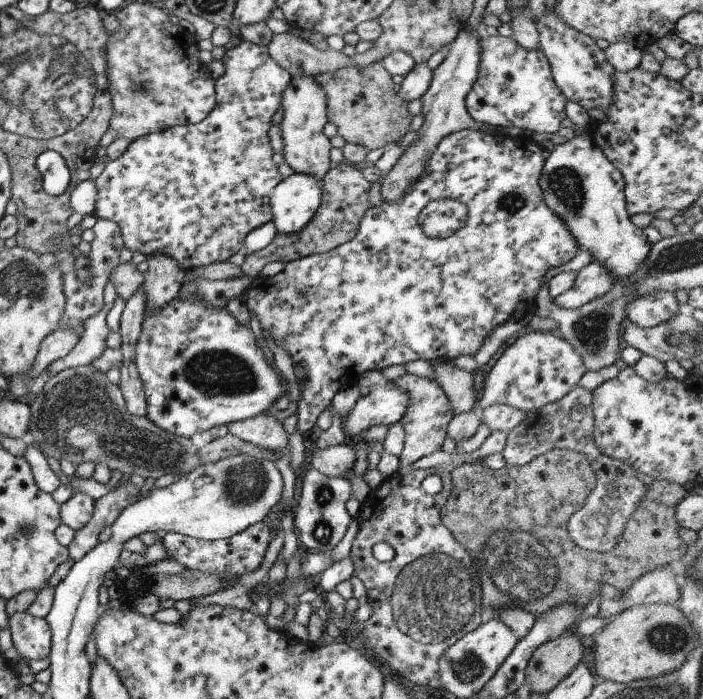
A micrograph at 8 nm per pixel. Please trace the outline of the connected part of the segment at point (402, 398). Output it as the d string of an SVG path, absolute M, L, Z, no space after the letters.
M373 372L373 386L368 394L360 396L341 422L343 432L349 440L361 437L375 424L385 426L397 423L408 405L408 396L391 381L383 379L381 373Z

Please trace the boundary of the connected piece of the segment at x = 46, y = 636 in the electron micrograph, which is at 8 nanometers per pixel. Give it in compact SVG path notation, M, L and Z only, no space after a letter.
M12 613L8 618L7 627L11 642L20 658L28 660L41 660L50 654L50 630L46 619L35 618L29 613Z

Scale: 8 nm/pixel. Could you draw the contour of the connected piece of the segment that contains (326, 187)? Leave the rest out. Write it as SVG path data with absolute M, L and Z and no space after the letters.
M344 162L329 169L320 181L321 202L309 222L289 238L286 234L276 233L263 248L244 255L244 261L240 265L242 274L253 278L259 275L261 268L268 262L294 261L307 255L333 250L336 246L350 241L356 233L363 214L371 207L367 199L370 184L361 175L359 167Z

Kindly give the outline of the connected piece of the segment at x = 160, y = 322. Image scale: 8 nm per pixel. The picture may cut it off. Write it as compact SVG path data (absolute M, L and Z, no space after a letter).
M177 294L166 307L145 314L134 351L133 362L146 400L146 417L175 436L187 438L211 427L263 413L277 396L281 396L279 378L267 366L249 326L239 326L225 308L211 309L194 295L183 299Z

